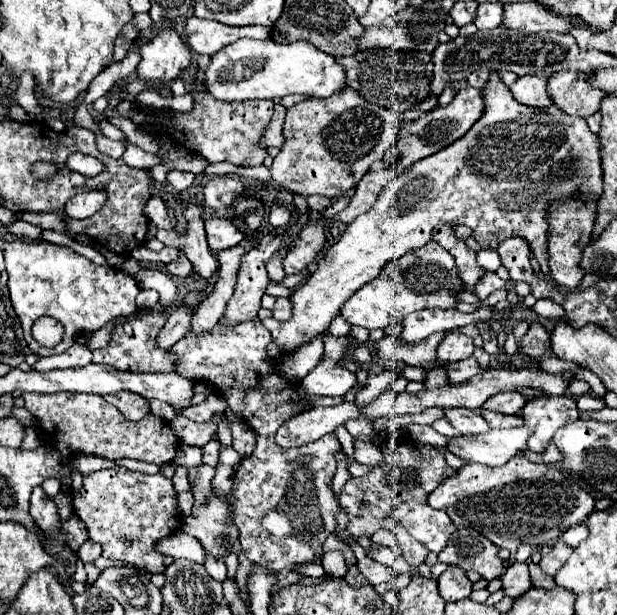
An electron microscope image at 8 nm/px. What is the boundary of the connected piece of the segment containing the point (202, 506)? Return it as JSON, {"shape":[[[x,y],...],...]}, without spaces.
{"shape":[[[197,465],[189,469],[189,483],[191,483],[191,493],[195,497],[195,505],[193,505],[193,513],[189,517],[183,519],[181,529],[187,535],[193,535],[197,541],[201,541],[201,545],[205,547],[205,551],[217,559],[221,559],[227,569],[229,569],[229,577],[235,577],[237,571],[237,557],[241,553],[241,545],[239,545],[239,529],[231,519],[229,513],[229,503],[223,497],[217,497],[217,493],[213,493],[211,487],[211,479],[213,479],[215,469],[209,465]]]}

